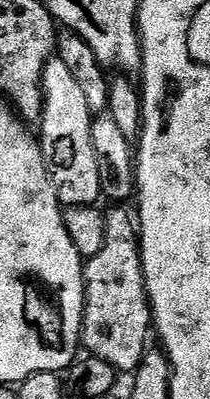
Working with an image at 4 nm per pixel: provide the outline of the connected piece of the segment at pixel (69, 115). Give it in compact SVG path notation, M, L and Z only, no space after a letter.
M54 58L45 65L40 82L40 87L45 88L45 113L41 116L39 143L61 205L65 208L87 208L102 199L99 158L95 158L93 141L95 112L89 109L89 96L73 72L76 71L60 58Z

